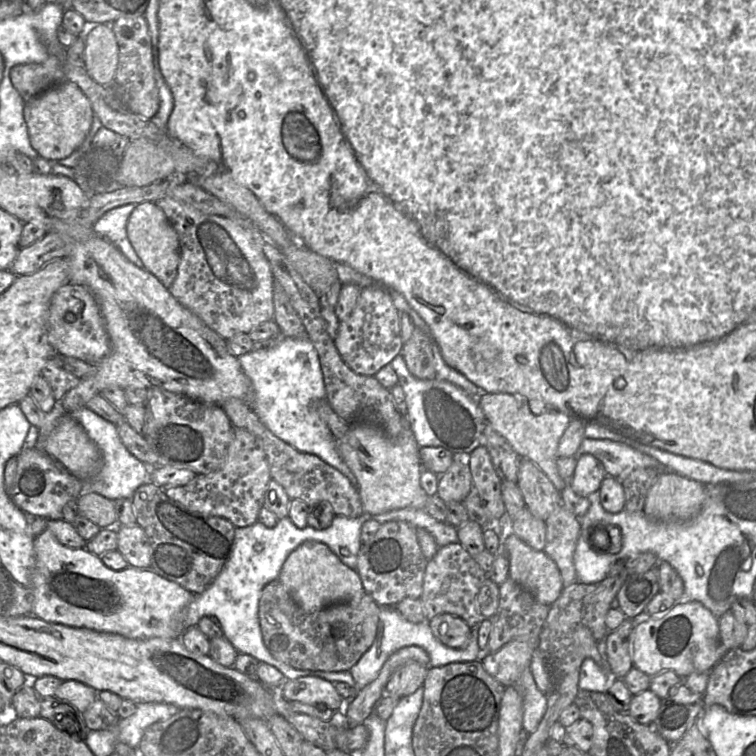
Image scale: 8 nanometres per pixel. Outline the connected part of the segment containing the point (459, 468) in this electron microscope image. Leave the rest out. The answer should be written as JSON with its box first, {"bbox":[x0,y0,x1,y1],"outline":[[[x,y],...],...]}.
{"bbox":[437,460,473,503],"outline":[[[453,460],[452,465],[439,476],[437,494],[445,503],[463,502],[473,490],[472,474],[469,464]]]}

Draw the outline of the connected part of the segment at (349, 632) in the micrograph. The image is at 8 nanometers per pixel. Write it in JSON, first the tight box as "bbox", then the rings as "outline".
{"bbox":[259,578,380,671],"outline":[[[278,578],[263,588],[259,600],[263,642],[276,660],[295,669],[350,671],[376,638],[380,608],[372,596],[365,593],[358,604],[336,603],[309,613],[294,601]]]}

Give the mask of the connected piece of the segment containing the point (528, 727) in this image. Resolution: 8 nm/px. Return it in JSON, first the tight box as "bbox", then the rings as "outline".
{"bbox":[513,668,547,734],"outline":[[[527,668],[513,685],[523,700],[523,729],[532,734],[538,728],[547,709],[547,695],[541,692]]]}

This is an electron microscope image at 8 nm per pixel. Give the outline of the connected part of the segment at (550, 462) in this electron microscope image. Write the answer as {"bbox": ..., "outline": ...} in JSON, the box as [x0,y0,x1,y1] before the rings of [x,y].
{"bbox":[476,393,571,492],"outline":[[[485,393],[476,398],[484,419],[511,445],[521,459],[536,464],[560,492],[569,483],[558,472],[557,450],[560,439],[571,422],[563,412],[541,406],[540,402],[529,401],[521,395],[509,393]]]}

